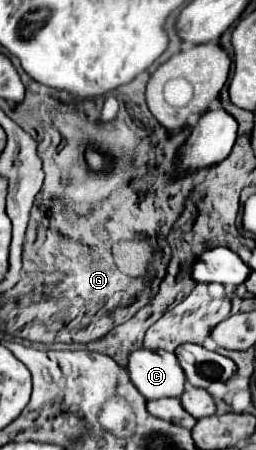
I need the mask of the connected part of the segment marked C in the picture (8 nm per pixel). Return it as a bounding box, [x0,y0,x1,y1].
[127,349,185,401]

